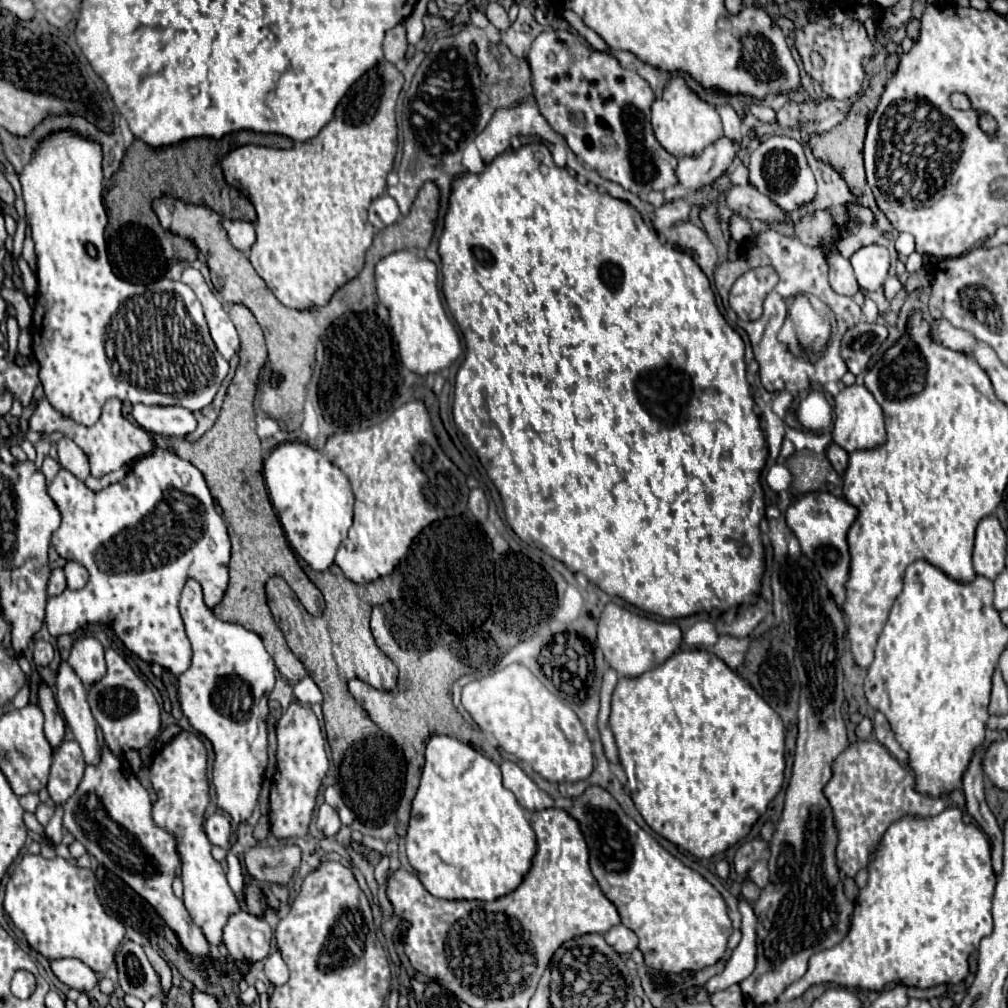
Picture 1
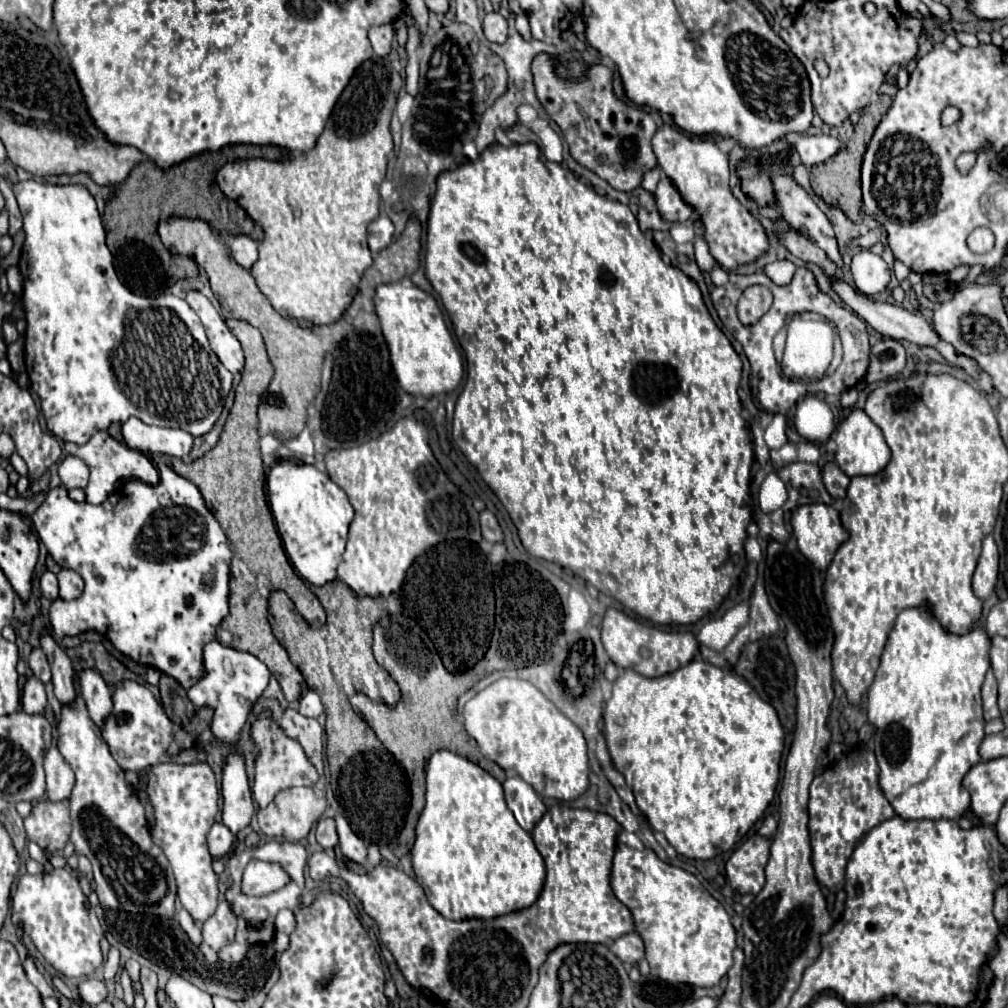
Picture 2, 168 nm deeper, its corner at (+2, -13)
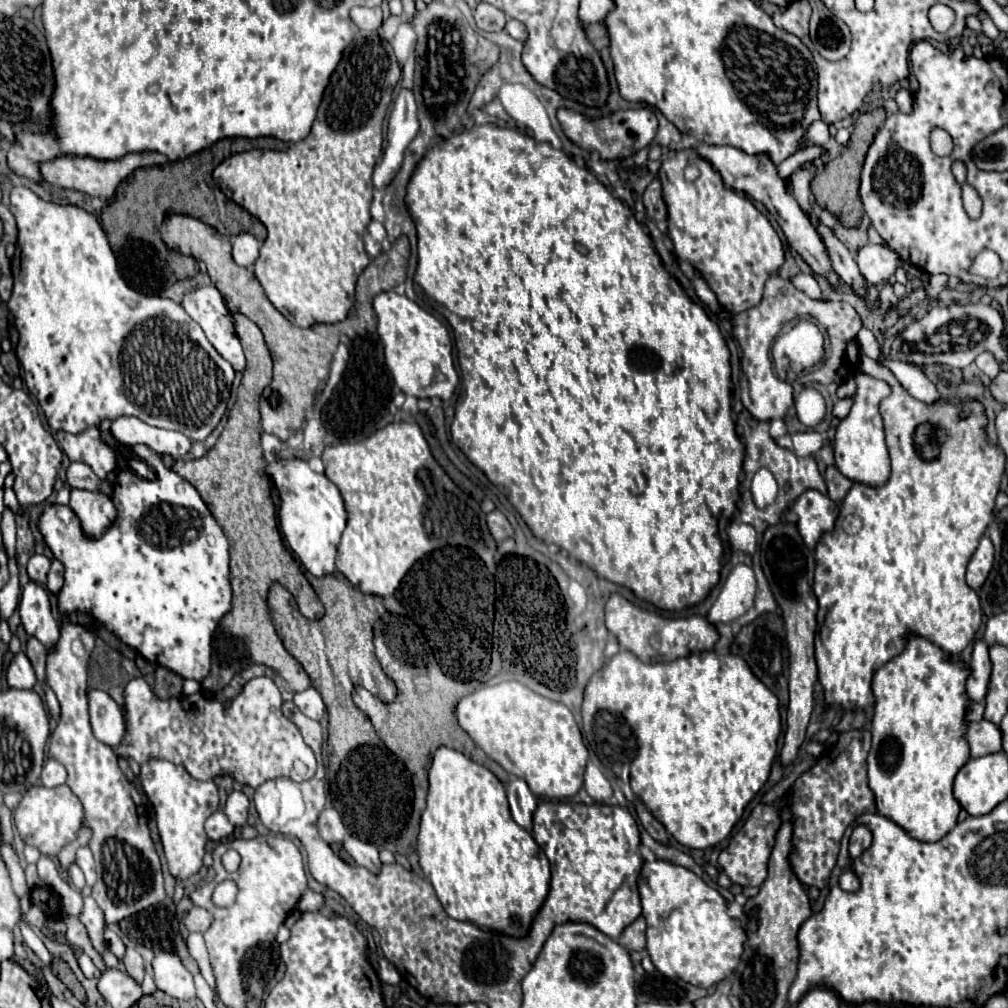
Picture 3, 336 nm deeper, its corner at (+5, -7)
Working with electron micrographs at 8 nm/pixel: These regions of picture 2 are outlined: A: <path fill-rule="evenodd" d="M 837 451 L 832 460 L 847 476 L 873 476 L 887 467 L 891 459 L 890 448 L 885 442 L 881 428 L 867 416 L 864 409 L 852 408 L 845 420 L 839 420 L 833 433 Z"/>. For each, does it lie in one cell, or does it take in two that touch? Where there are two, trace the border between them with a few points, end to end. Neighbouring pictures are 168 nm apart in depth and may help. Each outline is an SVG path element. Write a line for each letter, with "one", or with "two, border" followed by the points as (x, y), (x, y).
A: one

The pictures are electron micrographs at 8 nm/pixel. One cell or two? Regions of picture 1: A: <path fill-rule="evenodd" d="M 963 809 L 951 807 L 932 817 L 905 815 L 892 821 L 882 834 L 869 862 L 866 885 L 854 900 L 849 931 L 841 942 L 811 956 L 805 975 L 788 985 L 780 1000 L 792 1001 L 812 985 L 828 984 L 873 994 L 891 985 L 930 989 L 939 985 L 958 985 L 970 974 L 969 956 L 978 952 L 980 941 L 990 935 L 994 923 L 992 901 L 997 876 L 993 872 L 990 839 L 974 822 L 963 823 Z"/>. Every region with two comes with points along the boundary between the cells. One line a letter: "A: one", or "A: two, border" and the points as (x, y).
A: one

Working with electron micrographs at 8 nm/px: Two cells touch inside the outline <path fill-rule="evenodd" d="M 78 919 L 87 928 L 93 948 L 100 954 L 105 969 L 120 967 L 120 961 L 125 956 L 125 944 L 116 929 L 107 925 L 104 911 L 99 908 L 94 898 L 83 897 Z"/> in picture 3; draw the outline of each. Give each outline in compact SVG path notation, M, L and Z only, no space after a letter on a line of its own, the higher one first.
M83 897L82 911L78 919L87 928L93 948L95 948L96 953L100 954L105 969L120 967L121 960L106 947L103 935L105 929L109 928L109 926L105 921L104 911L99 908L94 898Z
M109 927L105 929L103 935L106 947L109 948L110 952L117 956L118 959L123 959L125 956L125 944L119 937L116 929Z

